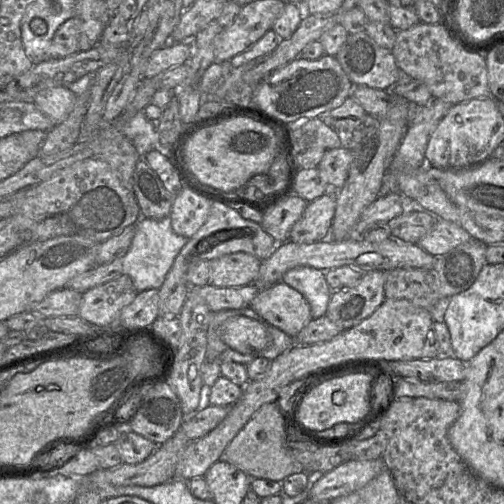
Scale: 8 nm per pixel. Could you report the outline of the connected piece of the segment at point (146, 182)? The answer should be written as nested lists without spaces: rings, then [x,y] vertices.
[[[140,158],[135,166],[133,193],[143,217],[161,219],[170,215],[174,196],[165,189],[144,158]]]

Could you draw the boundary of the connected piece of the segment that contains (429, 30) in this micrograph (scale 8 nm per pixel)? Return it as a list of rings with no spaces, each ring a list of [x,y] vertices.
[[[420,21],[409,29],[397,31],[391,51],[399,69],[411,79],[423,82],[433,99],[455,105],[474,98],[491,96],[485,56],[464,50],[438,22],[427,24]]]

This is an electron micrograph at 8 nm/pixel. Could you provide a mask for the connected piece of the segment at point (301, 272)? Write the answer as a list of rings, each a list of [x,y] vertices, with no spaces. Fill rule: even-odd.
[[[308,266],[295,267],[287,271],[281,281],[304,296],[312,319],[326,316],[332,290],[326,283],[325,272]]]

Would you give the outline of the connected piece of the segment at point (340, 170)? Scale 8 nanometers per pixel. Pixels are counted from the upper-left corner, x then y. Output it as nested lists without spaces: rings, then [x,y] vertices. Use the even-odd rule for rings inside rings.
[[[343,146],[327,151],[317,166],[320,177],[327,184],[327,192],[335,193],[345,184],[352,161],[350,151]]]

